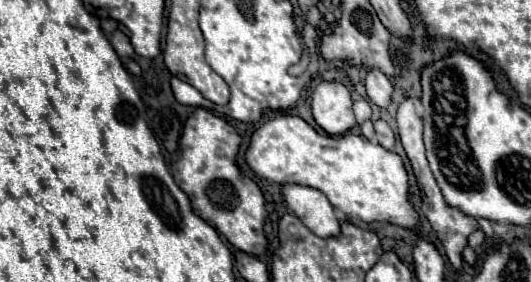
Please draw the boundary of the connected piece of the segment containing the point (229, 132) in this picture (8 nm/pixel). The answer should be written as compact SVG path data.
M198 107L184 123L180 137L180 159L171 164L170 171L202 219L210 221L236 249L262 255L267 250L267 239L262 229L267 220L264 195L236 163L240 145L242 135L228 121Z

